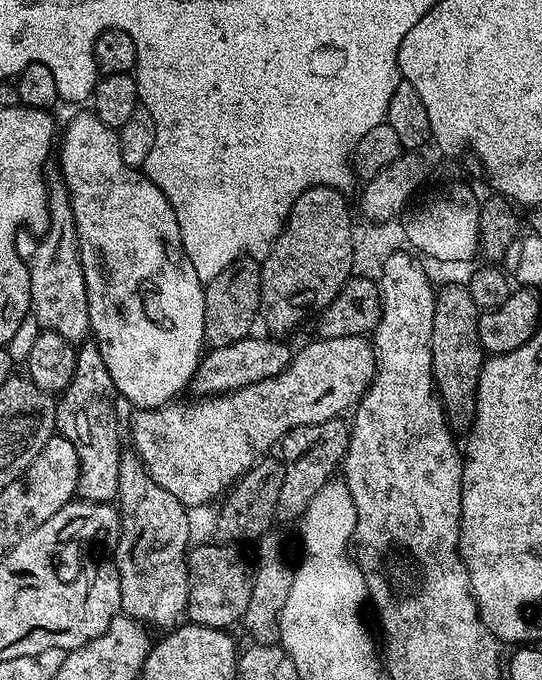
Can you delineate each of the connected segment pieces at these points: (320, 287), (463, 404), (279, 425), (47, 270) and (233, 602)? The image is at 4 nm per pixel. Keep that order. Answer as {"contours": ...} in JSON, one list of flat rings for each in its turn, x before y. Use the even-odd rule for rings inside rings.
{"contours":[[[314,186,308,188,290,210,283,230,272,243,272,249,260,264,260,307,268,315,269,333,292,332,308,315,319,313,334,300,344,285,353,279,352,273,352,216,348,213,348,200,339,188]],[[463,283,448,284,437,291,432,331,432,383,448,426,456,434,467,433,476,417,478,378,486,359,478,338,480,313,481,309,474,306,474,298,470,298]],[[365,337,313,338,301,352,293,355,282,374,266,378,254,386,246,386,237,392,229,392,207,398,196,398,193,404,173,402,162,408,145,408,135,413,132,420,132,444,140,461,146,466,150,478,170,490,178,502,195,510,199,504,208,504,212,499,223,497,236,481,256,463,267,457,277,447,284,435,292,428,303,424,321,424,343,417,344,411,355,409,364,397,364,391,376,377,376,350]],[[59,175,47,177,48,226,43,229,40,245,27,261,30,274,31,315,36,317,45,332,62,334,71,342,80,342,89,335,90,314,86,302,86,278,82,274,82,262,78,250,78,234,74,226,74,214,68,194]],[[211,542,200,544,189,551,188,558,188,611,187,619,198,626,207,628,231,629,231,624,239,625,244,619,246,602,250,602,253,569,250,560,243,556,237,545,227,542]]]}

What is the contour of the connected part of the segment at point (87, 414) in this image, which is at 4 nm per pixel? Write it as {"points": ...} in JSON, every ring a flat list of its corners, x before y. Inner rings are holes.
{"points":[[84,342,76,348,74,378,66,386,56,405,56,432,64,436,78,450,80,481,76,487,79,499,107,504,118,494,118,466,120,465,120,428,116,425,118,393,102,362,102,354,95,343]]}

